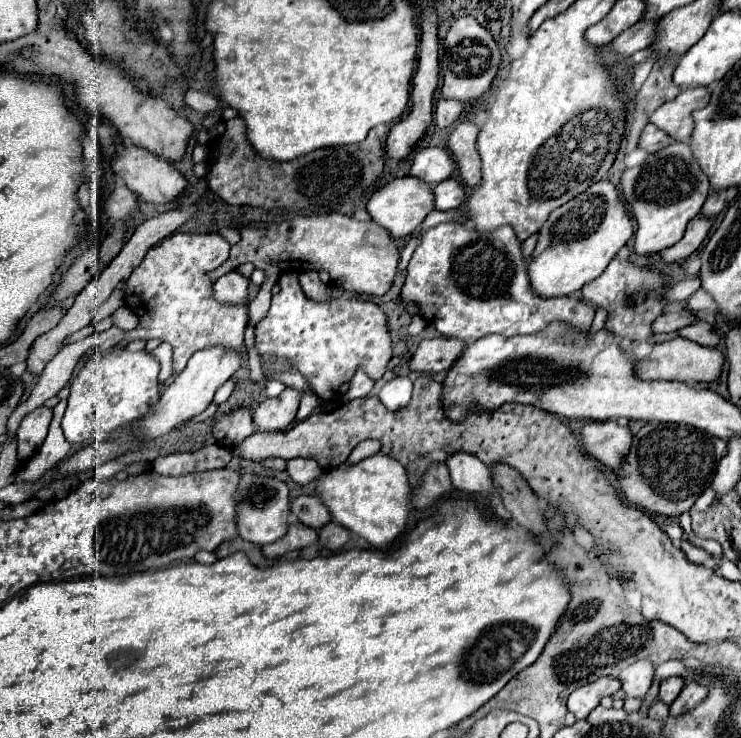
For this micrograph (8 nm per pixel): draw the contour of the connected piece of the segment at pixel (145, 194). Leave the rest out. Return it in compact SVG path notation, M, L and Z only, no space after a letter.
M124 142L124 150L112 160L112 170L126 182L126 186L138 194L140 200L150 202L150 204L166 204L174 202L186 188L186 178L166 160L144 152L144 148L134 148L132 144Z

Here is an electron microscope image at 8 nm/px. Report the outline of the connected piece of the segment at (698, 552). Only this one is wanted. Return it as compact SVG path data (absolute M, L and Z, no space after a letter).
M686 540L682 542L680 548L682 548L682 552L686 554L686 558L688 558L692 564L702 564L702 566L712 566L712 564L714 564L712 556L710 556L706 550L702 550L702 548L686 542Z

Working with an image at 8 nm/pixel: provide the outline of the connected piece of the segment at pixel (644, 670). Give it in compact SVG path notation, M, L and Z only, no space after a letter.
M638 662L632 664L630 668L624 668L618 674L620 682L622 682L622 690L624 690L624 698L638 698L638 700L646 700L646 694L652 686L652 678L654 678L654 666L650 662Z

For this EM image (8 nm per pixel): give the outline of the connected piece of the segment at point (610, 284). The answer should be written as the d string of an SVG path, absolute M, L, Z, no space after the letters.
M614 258L596 280L582 288L582 298L598 308L608 310L608 320L604 326L608 332L644 342L652 338L652 322L666 310L666 290L670 284L672 280L668 274L658 274L652 268L640 268L628 260Z

